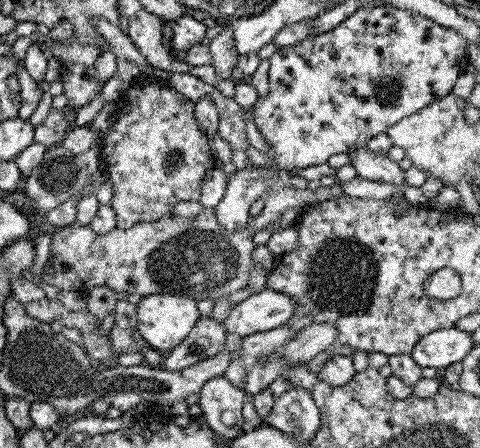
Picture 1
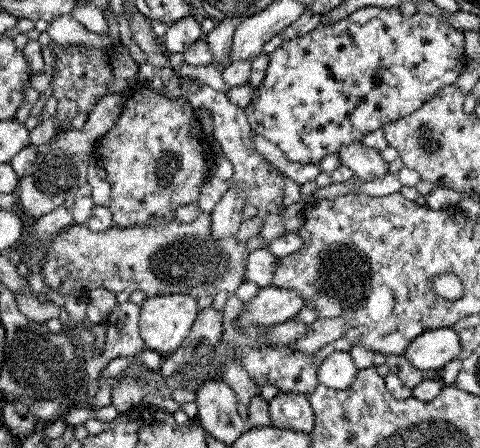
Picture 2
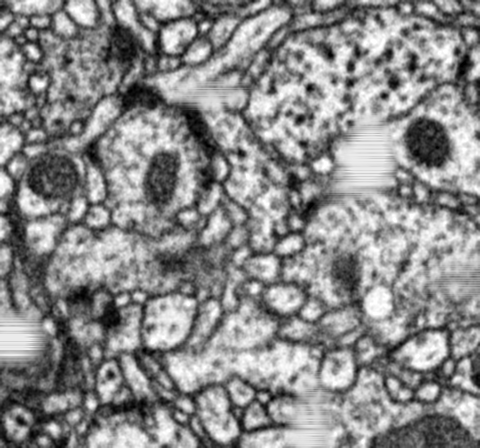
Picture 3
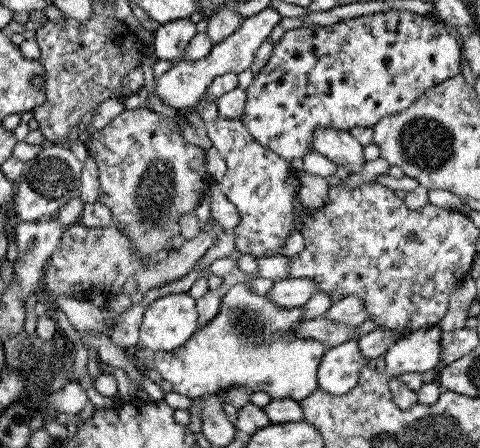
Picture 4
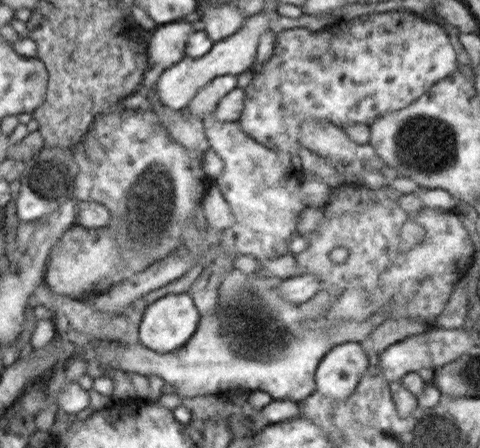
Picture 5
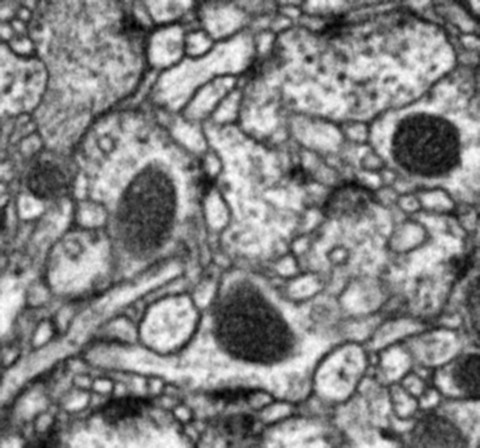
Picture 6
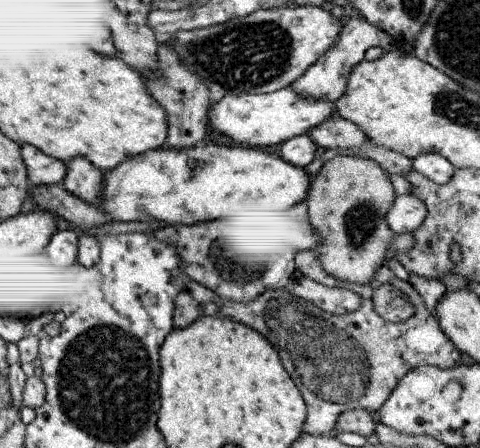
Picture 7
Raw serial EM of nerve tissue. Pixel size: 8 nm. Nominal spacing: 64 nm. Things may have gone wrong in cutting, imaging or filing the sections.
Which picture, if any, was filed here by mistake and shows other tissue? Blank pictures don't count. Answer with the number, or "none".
7

